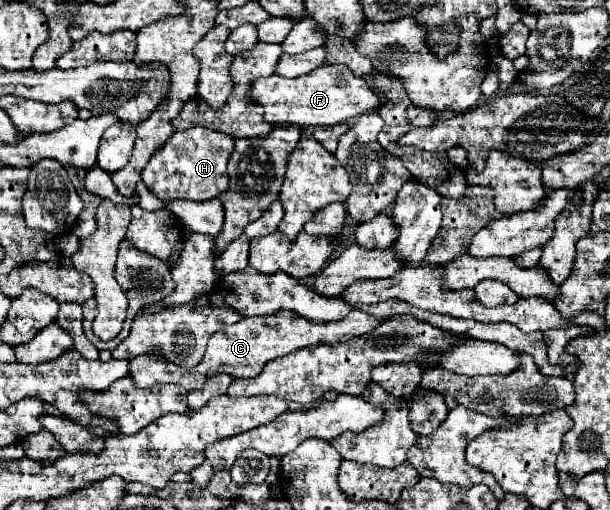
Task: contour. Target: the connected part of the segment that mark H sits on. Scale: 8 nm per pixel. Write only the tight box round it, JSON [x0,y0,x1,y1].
[141,126,233,202]

